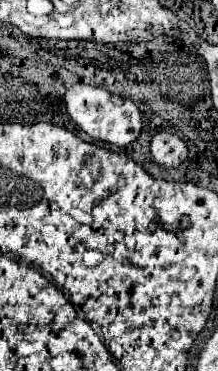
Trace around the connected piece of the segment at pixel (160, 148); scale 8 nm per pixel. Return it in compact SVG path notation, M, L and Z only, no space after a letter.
M159 132L153 135L150 142L151 161L157 163L159 167L177 167L181 165L189 149L179 137L167 132Z

